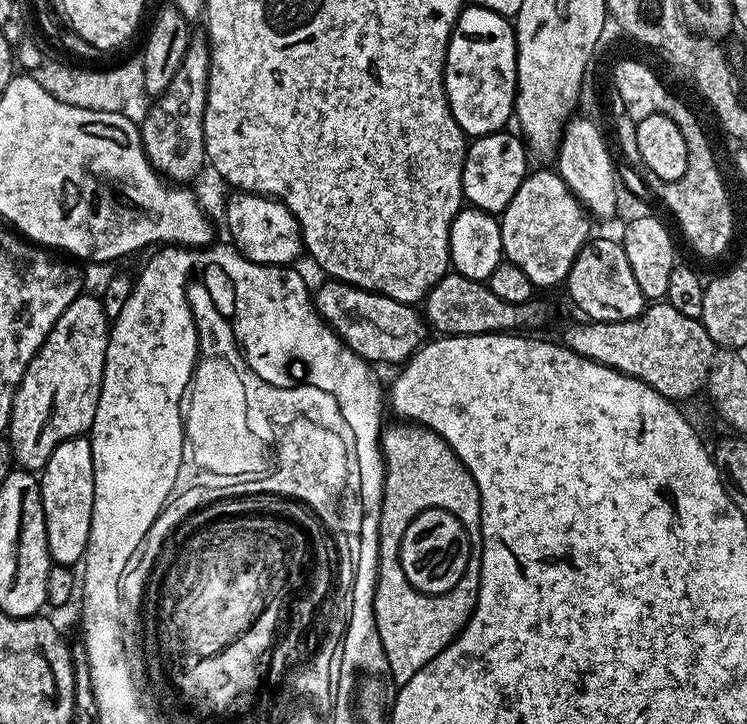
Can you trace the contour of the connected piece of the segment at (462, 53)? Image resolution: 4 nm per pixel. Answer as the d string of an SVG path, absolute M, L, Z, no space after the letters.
M464 6L460 9L460 16L456 19L456 25L452 28L452 37L448 39L448 49L444 59L444 93L448 99L448 105L452 111L452 116L458 122L458 126L464 132L465 137L475 138L485 136L491 132L499 132L505 127L507 120L511 121L514 116L516 106L516 30L513 21L507 16L498 14L494 10L486 10L475 6Z

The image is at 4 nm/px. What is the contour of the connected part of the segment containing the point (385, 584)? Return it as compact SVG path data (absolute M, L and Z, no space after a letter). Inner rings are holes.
M396 422L383 429L380 437L379 451L384 451L383 498L380 503L378 522L379 570L376 572L375 596L372 599L376 615L378 638L382 642L382 650L386 654L388 669L392 675L393 685L399 686L410 682L422 666L426 666L448 644L460 635L460 629L468 623L472 611L478 602L480 589L480 567L482 566L482 538L480 537L480 491L474 478L464 468L464 463L454 454L454 450L434 430L423 428L421 424ZM431 507L440 507L457 516L469 538L469 561L466 562L465 573L458 579L454 588L436 595L416 592L406 580L399 560L399 546L404 530L408 524Z

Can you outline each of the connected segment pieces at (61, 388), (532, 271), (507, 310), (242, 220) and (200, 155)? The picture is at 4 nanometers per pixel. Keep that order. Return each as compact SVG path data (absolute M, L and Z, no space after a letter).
M82 294L62 310L62 318L54 322L50 334L36 351L36 357L26 366L24 377L14 394L12 413L8 419L6 439L12 446L13 461L24 470L40 470L55 448L66 439L84 436L91 429L94 414L98 410L100 387L104 377L106 346L110 321L100 301L100 296Z
M529 171L522 186L499 217L504 260L518 266L537 289L563 285L582 246L588 243L589 213L566 186L559 171Z
M449 270L424 295L422 315L427 327L440 336L482 336L485 332L512 334L517 330L528 330L524 328L540 328L548 320L548 308L539 298L521 304L505 302L488 288L485 281L466 278Z
M237 191L229 195L223 223L228 224L236 251L256 264L288 266L296 262L292 260L298 259L300 252L302 256L304 237L300 235L300 223L281 200L261 196L258 192Z
M193 35L188 42L188 49L182 58L182 66L174 73L174 82L166 86L161 96L155 97L152 109L144 116L144 124L139 125L140 141L144 147L146 158L152 167L169 182L192 182L199 170L206 163L204 155L204 111L206 110L206 94L208 93L208 75L210 74L210 50L207 35Z

